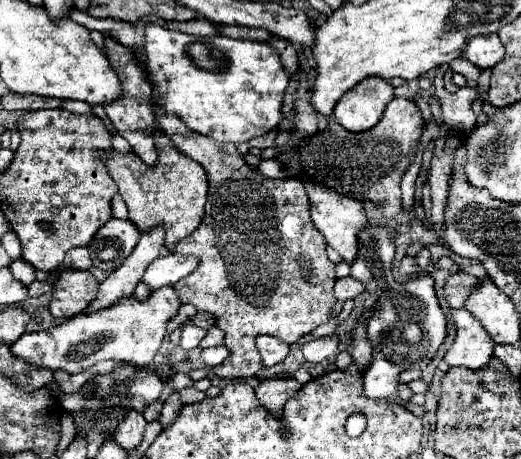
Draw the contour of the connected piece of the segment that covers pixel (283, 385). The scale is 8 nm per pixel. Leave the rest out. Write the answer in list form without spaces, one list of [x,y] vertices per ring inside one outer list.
[[[269,378],[269,380],[261,380],[261,384],[255,388],[255,394],[259,398],[259,402],[273,414],[273,416],[281,416],[283,412],[283,404],[295,396],[299,392],[301,384],[295,378],[285,378],[285,380],[277,380],[277,378]]]

